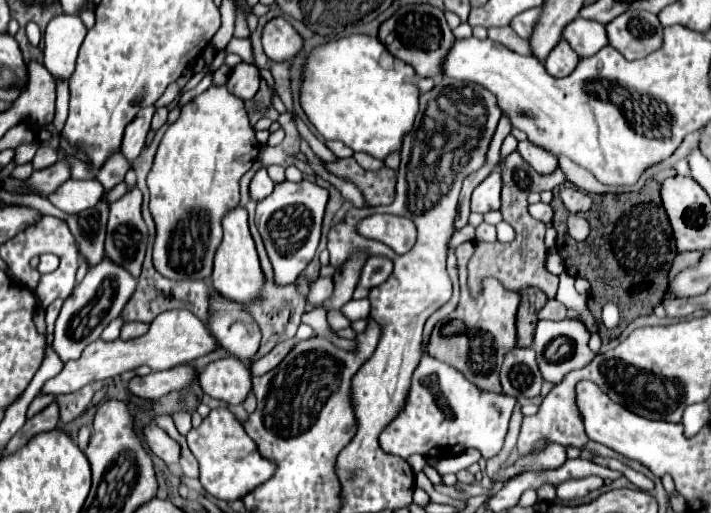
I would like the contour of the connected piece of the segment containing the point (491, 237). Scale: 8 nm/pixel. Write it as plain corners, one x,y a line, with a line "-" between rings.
481,223
477,227
477,241
489,241
489,243
495,243
497,241
497,231
495,231
495,225
487,225
487,223

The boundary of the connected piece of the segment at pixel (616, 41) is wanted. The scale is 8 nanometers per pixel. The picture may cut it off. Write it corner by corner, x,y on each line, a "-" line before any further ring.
629,11
607,25
609,45
627,59
639,59
663,45
663,27
649,11

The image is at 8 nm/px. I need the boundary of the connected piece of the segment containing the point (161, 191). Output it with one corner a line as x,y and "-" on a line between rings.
211,85
207,91
203,91
201,95
193,97
187,105
183,105
179,119
167,127
167,131
165,131
165,135
163,135
159,147
157,147
153,167
151,167
149,175
147,175
147,185
149,185
149,193
151,193
149,209
151,209
151,215
153,215
155,225
157,225
157,237
155,237
155,245
153,245
153,265
155,265
165,277
177,279
177,281
179,281
179,279
185,279
185,277
189,277
191,281
201,281
201,279
207,279
207,277
211,275
213,255
215,255
215,251
217,251
217,247
219,247
219,243
221,243
221,239
223,239
221,221
223,221
223,217
225,217
233,207
239,205
239,179
241,179
241,175
243,175
245,171
249,171
249,169
253,167
253,163
255,163
257,157
259,157
259,149
261,149
261,145
259,145
257,139
255,139
255,131
253,131
253,127
251,127
251,123
249,123
249,119
247,119
247,111
245,111
245,107
243,107
243,101
237,99
237,97
233,97
233,95
227,91
225,85

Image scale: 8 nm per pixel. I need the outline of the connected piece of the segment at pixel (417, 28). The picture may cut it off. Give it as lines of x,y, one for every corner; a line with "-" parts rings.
405,5
391,19
379,27
379,41
389,49
391,55
413,65
419,77
443,77
443,63
449,49
455,43
455,37
447,25
447,19
441,9
433,5

